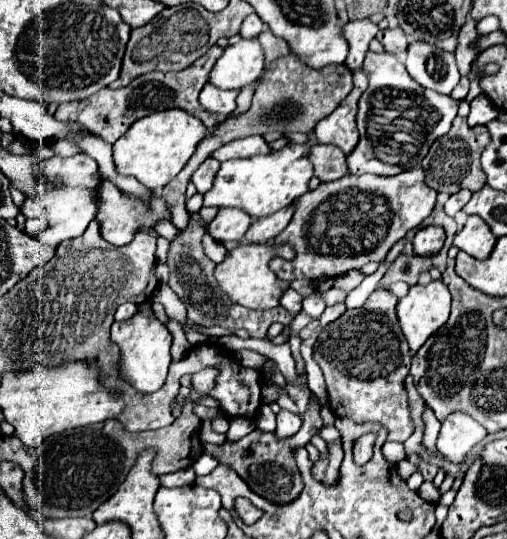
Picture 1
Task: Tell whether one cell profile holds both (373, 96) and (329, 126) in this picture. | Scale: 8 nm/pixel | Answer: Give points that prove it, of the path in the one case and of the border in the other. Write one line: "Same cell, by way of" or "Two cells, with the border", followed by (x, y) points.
Two cells, with the border (347, 156), (356, 148), (356, 145), (359, 141), (359, 131), (357, 128), (357, 114), (359, 100), (362, 95)

